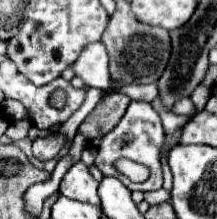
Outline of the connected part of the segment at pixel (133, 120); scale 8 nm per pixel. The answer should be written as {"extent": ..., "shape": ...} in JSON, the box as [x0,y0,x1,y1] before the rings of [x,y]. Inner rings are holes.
{"extent":[89,100,165,192],"shape":[[[133,100],[133,102],[129,104],[125,116],[119,120],[117,128],[113,128],[111,134],[105,134],[105,136],[95,138],[93,142],[89,142],[89,148],[91,148],[91,152],[95,154],[95,164],[97,164],[97,168],[99,168],[105,176],[115,176],[115,178],[119,178],[129,190],[151,192],[151,190],[159,190],[161,184],[163,184],[163,172],[161,172],[161,162],[159,162],[163,138],[165,138],[165,134],[163,134],[163,126],[161,126],[159,114],[151,108],[149,102]],[[119,158],[129,158],[129,160],[133,160],[133,162],[145,164],[145,166],[151,170],[149,180],[145,180],[143,184],[135,184],[135,182],[131,182],[127,176],[119,174],[113,166],[109,166],[109,164],[115,164],[115,160],[119,160]]]}

